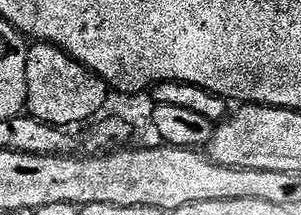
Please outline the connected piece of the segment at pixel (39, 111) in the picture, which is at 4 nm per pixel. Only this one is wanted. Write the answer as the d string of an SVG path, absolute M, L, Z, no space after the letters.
M43 42L33 43L29 47L26 90L28 91L26 108L30 115L42 123L52 124L53 127L60 129L67 129L70 126L68 124L87 125L93 118L99 117L104 112L102 111L104 103L110 95L108 85L86 65L56 45Z

